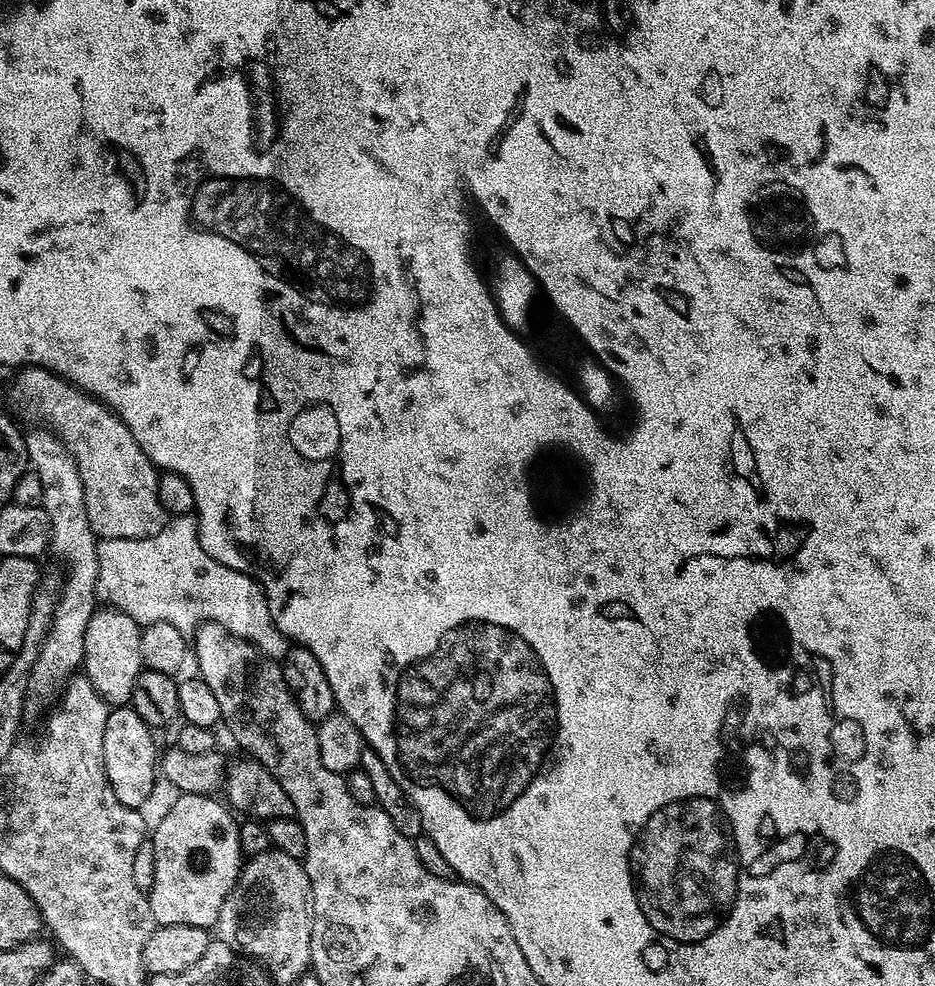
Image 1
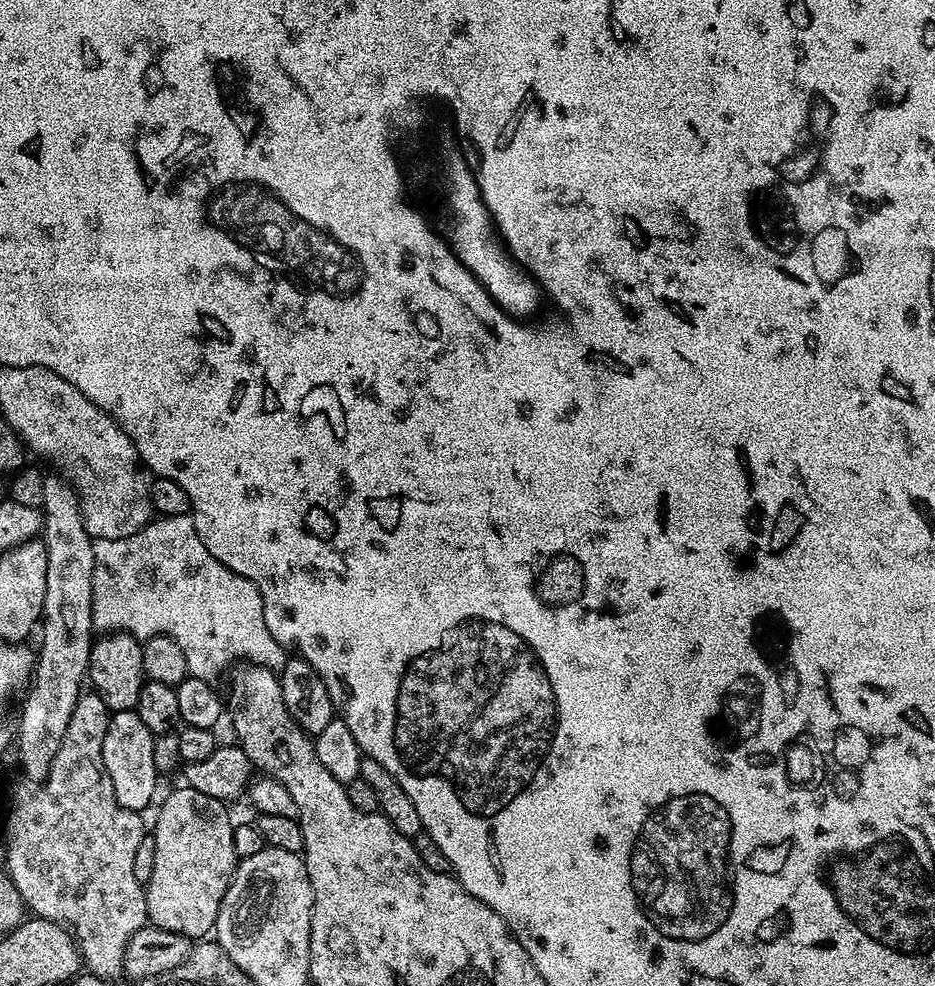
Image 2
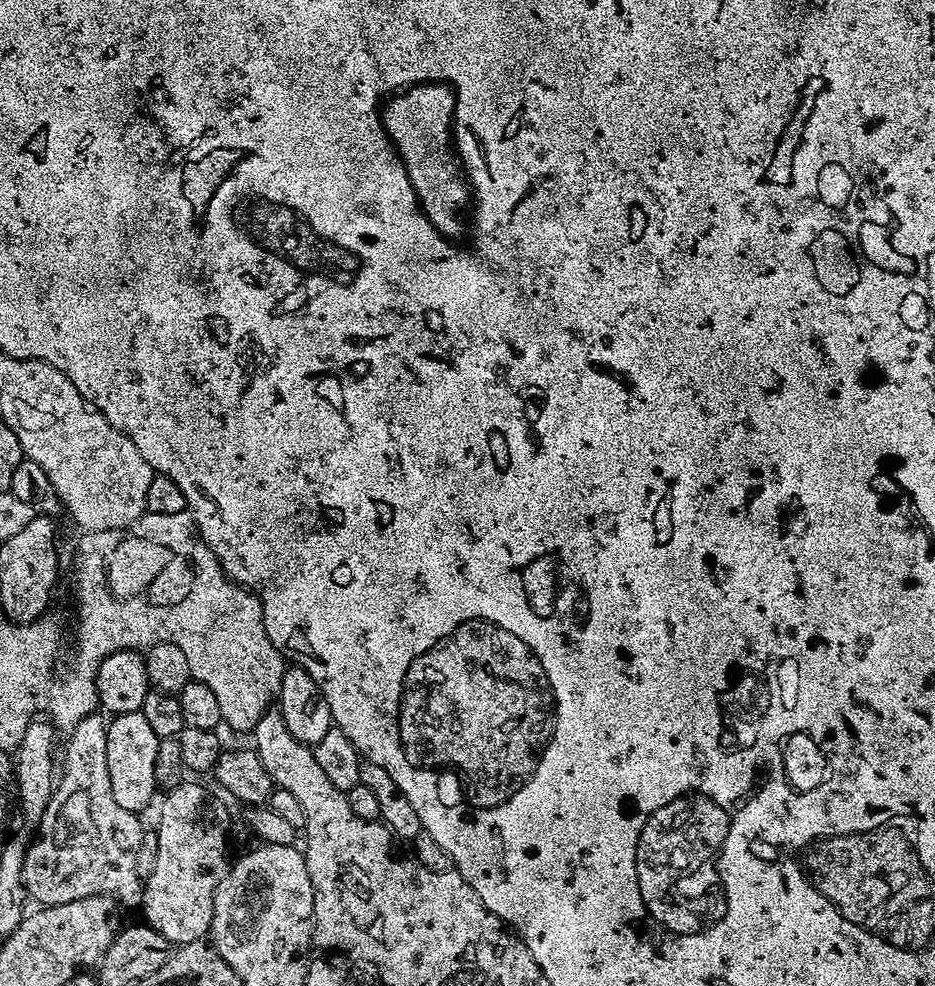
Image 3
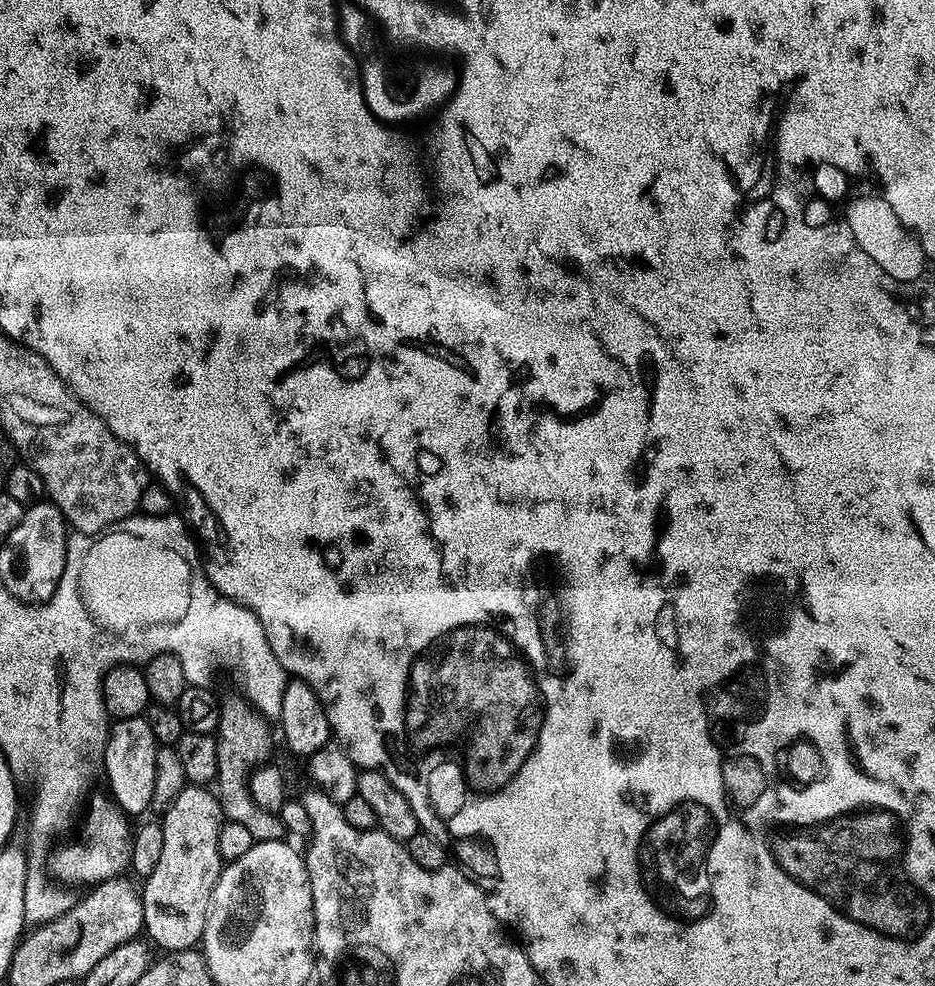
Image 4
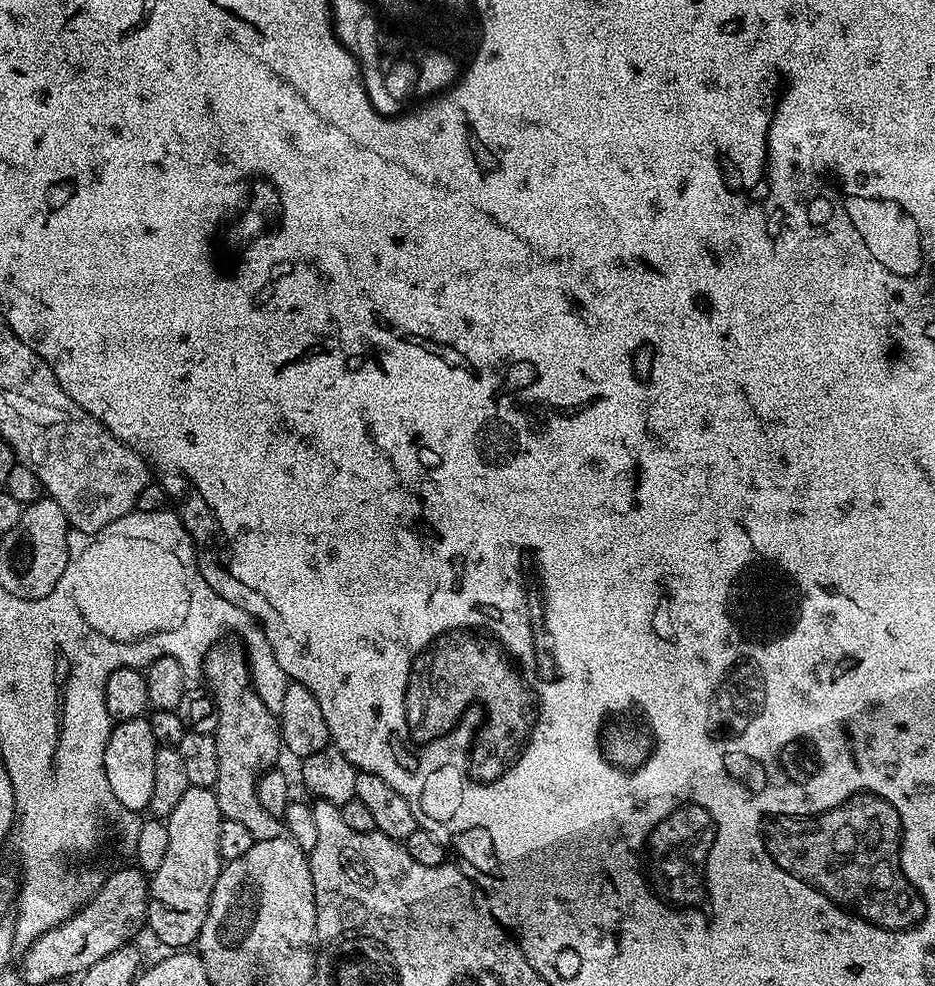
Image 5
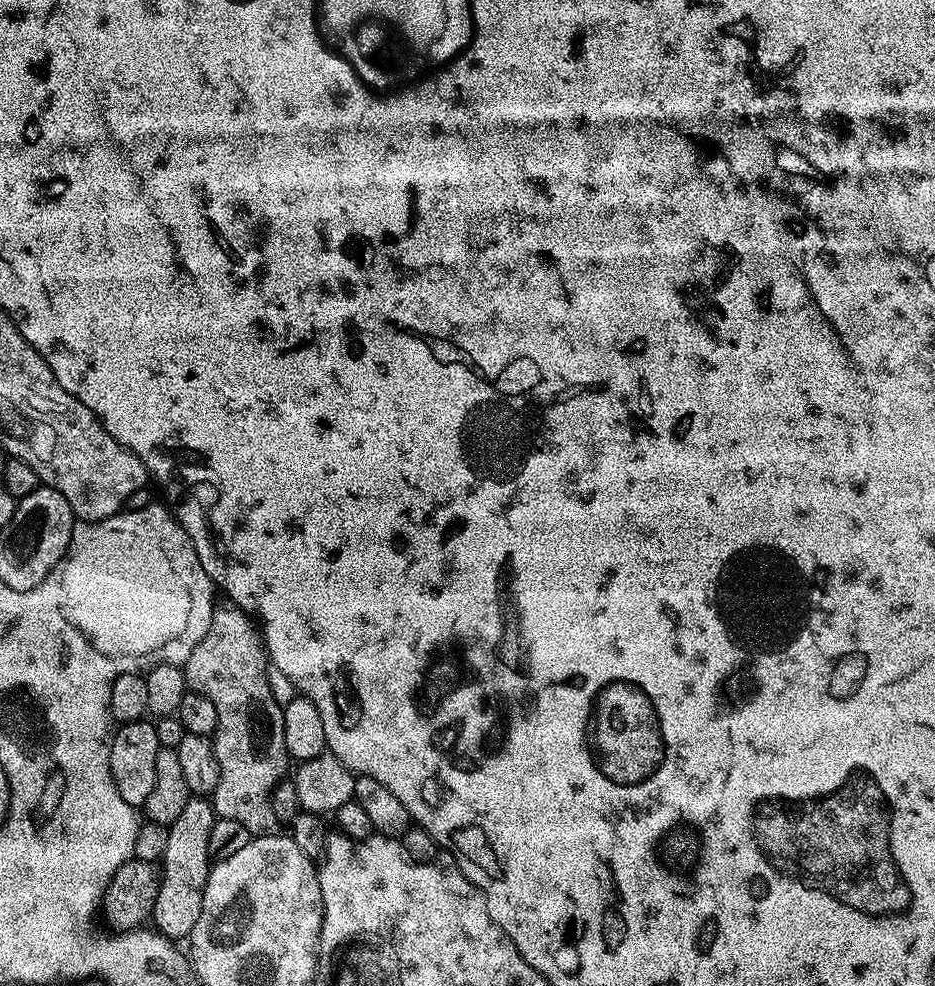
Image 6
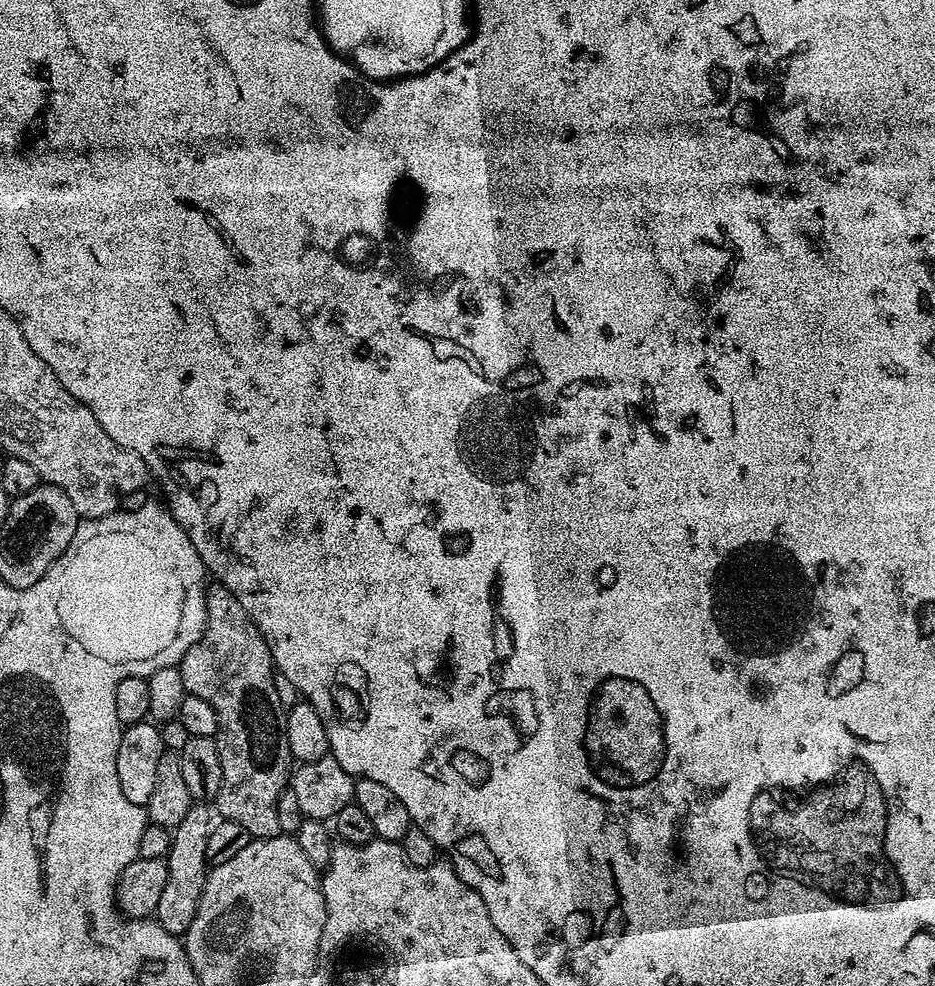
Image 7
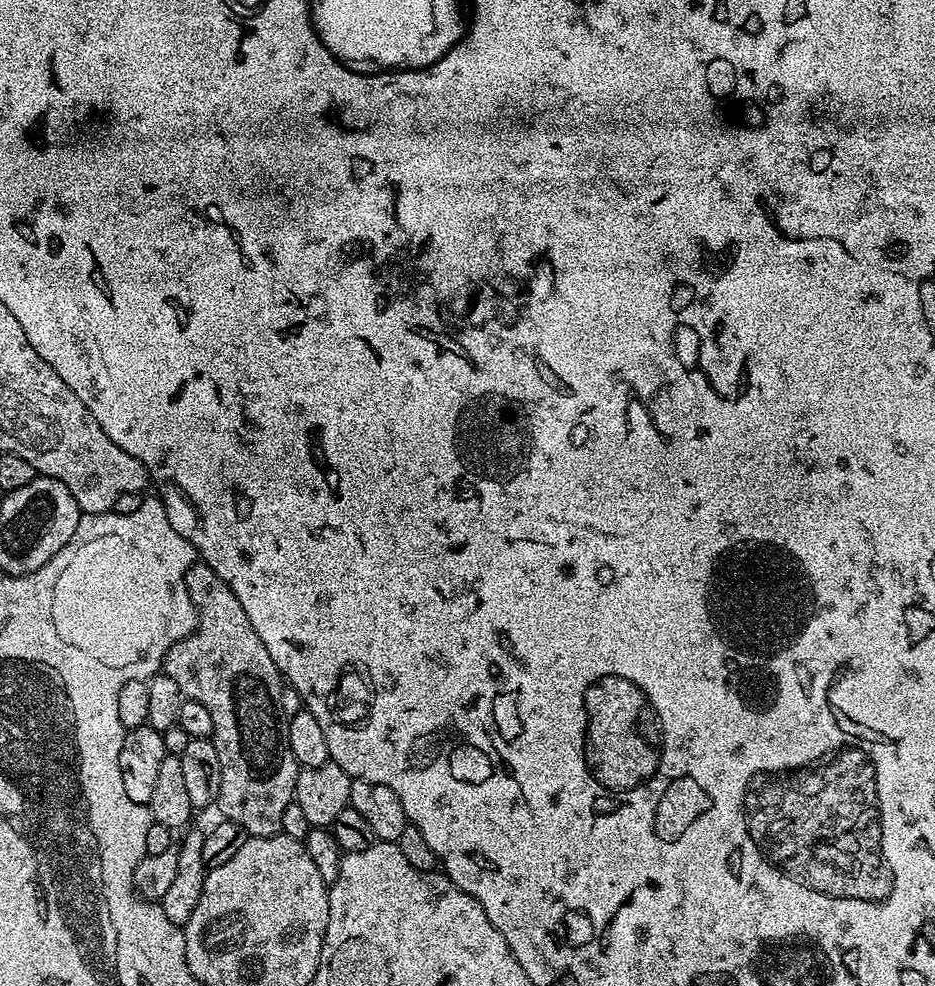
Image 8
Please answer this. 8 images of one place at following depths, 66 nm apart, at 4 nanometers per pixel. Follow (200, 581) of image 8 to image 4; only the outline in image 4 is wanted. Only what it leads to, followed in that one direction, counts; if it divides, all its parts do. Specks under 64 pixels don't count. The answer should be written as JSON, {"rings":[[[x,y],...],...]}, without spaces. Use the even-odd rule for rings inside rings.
{"rings":[[[249,707],[228,708],[220,713],[220,727],[216,736],[218,746],[218,774],[214,788],[218,793],[220,808],[225,820],[233,820],[246,826],[246,831],[254,834],[257,842],[284,840],[284,823],[274,812],[262,810],[248,789],[248,777],[253,768],[265,763],[272,752],[272,732],[268,729],[269,721]]]}

